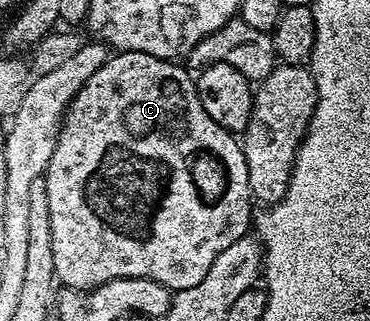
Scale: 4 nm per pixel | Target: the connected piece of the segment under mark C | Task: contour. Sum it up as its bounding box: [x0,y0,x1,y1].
[43,50,251,292]

